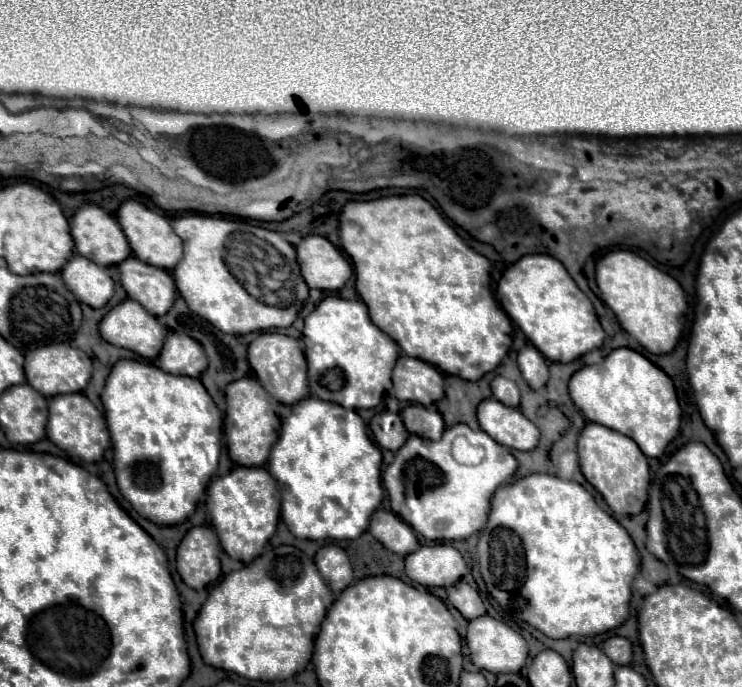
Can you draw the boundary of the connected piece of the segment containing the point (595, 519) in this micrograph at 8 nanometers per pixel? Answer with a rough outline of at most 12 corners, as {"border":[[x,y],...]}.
{"border":[[575,481],[501,485],[487,591],[547,637],[629,617],[639,555]]}

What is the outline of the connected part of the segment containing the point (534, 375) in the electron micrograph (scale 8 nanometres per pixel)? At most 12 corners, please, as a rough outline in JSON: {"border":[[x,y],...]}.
{"border":[[533,345],[519,351],[517,363],[531,389],[549,379],[547,361]]}

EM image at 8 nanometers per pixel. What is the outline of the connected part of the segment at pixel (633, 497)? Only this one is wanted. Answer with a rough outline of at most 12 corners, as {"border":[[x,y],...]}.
{"border":[[587,423],[585,479],[617,515],[645,507],[649,465],[633,439]]}

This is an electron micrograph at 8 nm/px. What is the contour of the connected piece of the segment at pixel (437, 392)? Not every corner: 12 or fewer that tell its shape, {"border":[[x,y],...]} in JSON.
{"border":[[401,355],[389,395],[431,405],[443,397],[441,371]]}

